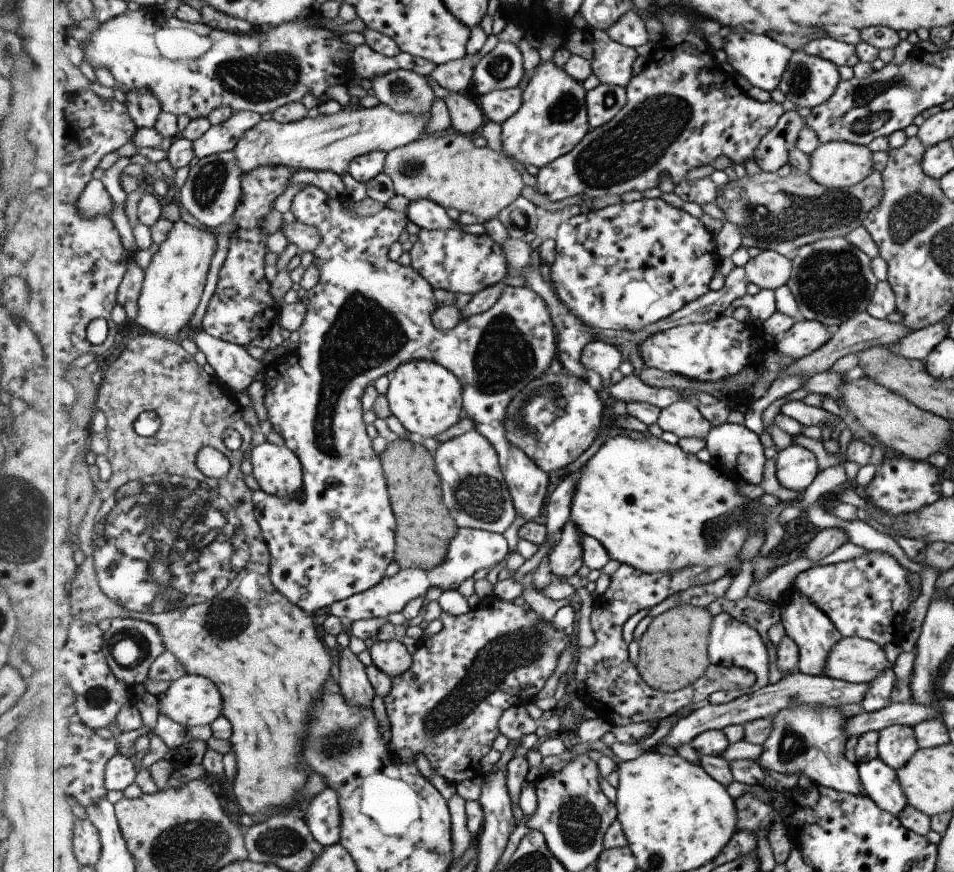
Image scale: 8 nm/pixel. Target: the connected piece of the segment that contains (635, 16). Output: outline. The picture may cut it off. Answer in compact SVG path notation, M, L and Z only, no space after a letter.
M628 12L626 16L622 16L622 20L618 24L614 24L609 30L610 36L626 46L640 48L641 46L650 44L650 32L646 28L646 21L638 12Z

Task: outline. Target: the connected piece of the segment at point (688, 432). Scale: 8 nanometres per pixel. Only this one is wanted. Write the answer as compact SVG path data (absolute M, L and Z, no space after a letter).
M686 400L665 408L660 418L659 426L664 431L672 431L684 437L702 438L708 440L714 426L704 418L702 412L693 403Z

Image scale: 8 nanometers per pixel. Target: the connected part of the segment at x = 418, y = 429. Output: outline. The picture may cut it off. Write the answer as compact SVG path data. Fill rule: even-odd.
M413 360L403 364L393 374L390 392L387 394L391 412L412 433L420 439L442 436L460 424L464 412L463 381L455 372L439 361Z

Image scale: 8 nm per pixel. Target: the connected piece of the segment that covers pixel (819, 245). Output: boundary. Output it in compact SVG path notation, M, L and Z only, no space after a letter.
M834 237L817 240L803 246L793 260L794 274L788 284L791 292L797 297L799 310L805 319L818 320L822 324L846 320L849 315L866 311L868 302L876 290L879 280L870 268L871 258L860 248L850 244L845 237Z

